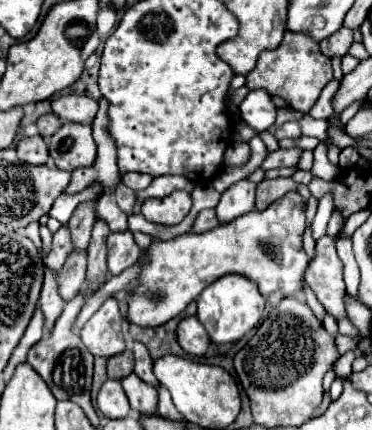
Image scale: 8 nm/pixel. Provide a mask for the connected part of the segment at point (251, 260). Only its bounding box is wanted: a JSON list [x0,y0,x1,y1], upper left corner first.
[126,192,308,328]

